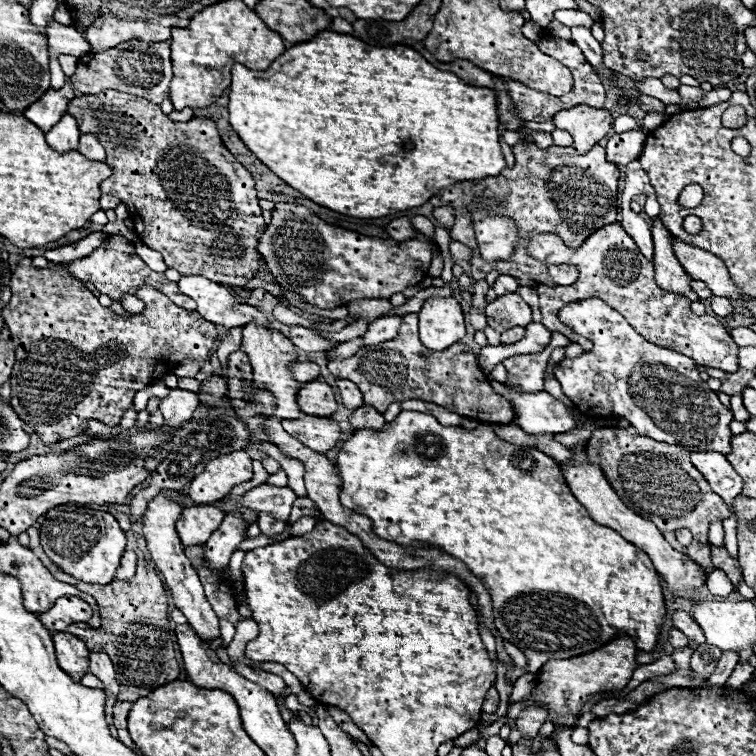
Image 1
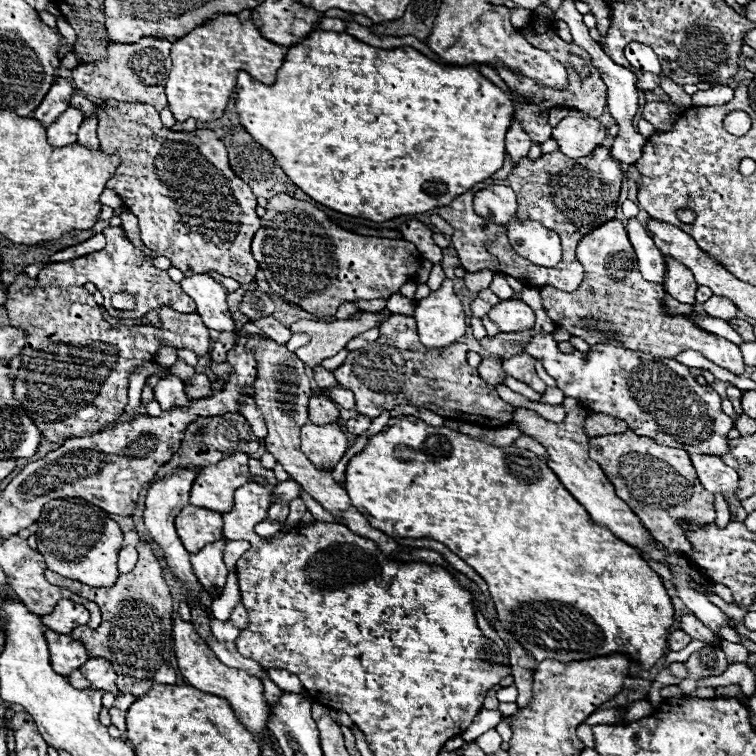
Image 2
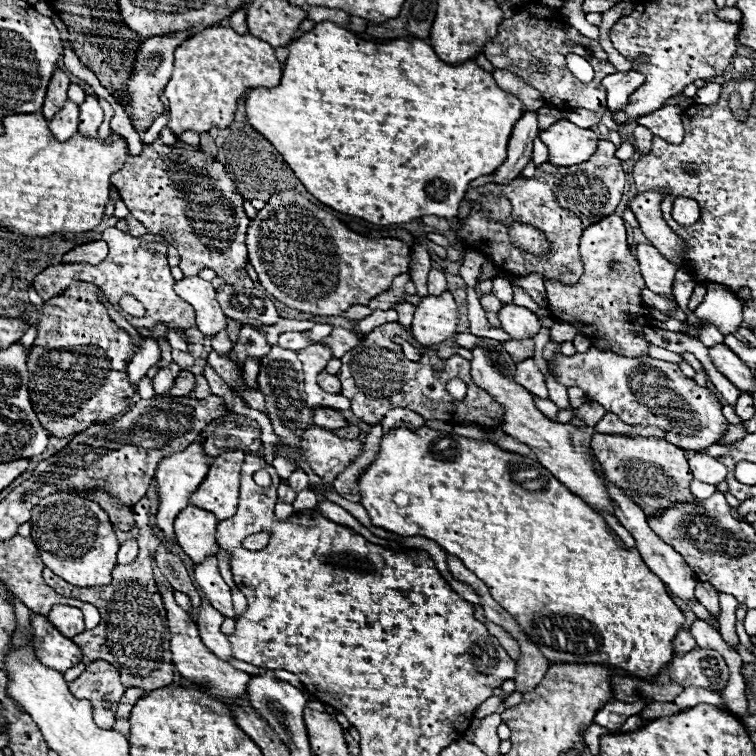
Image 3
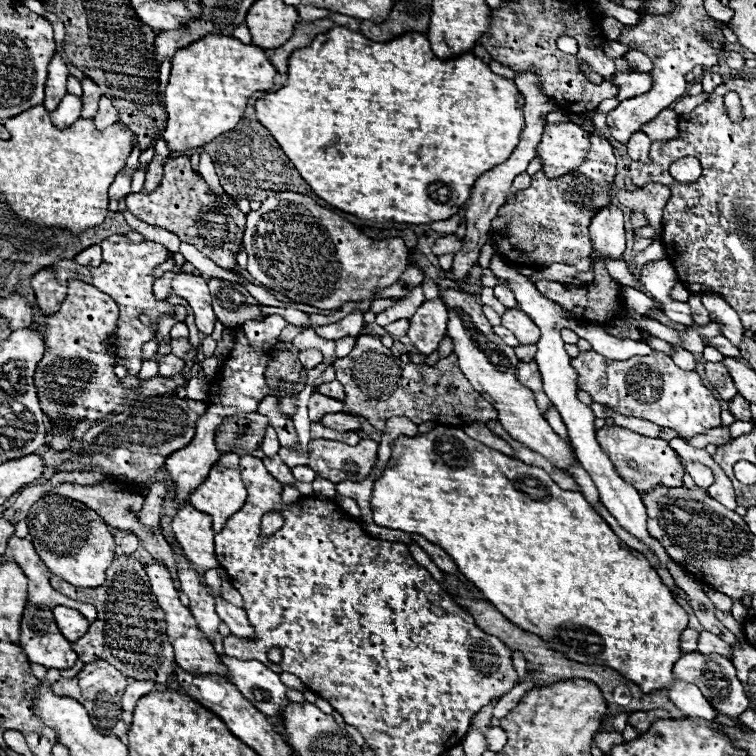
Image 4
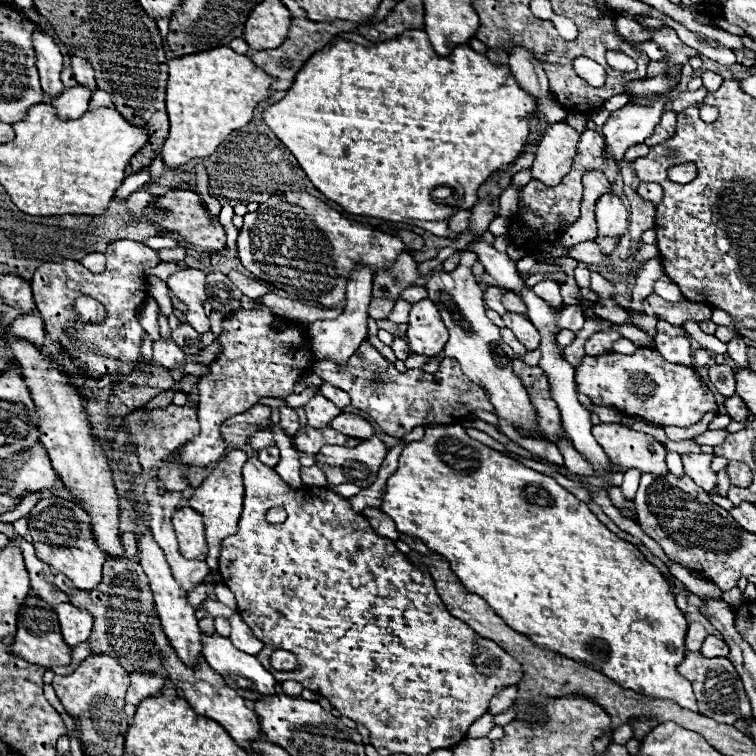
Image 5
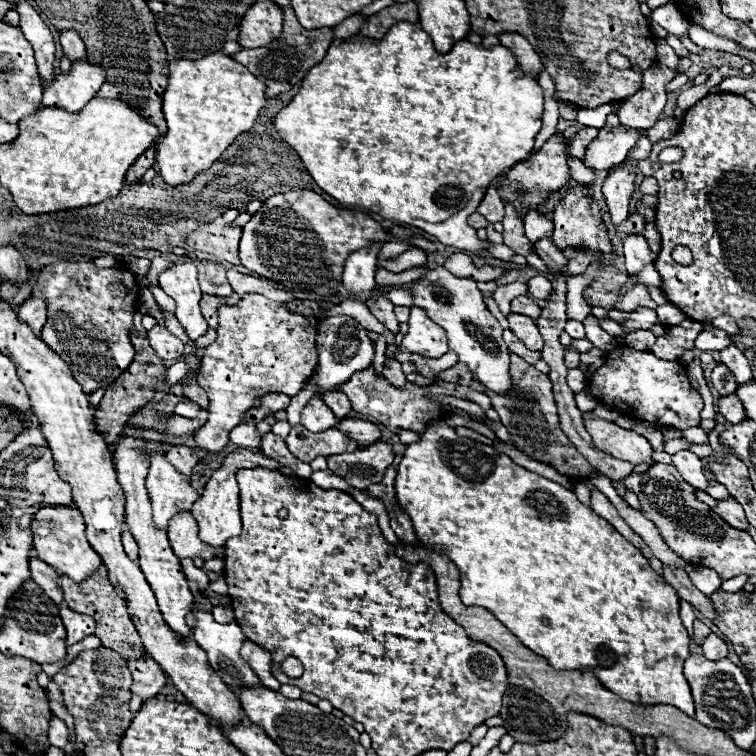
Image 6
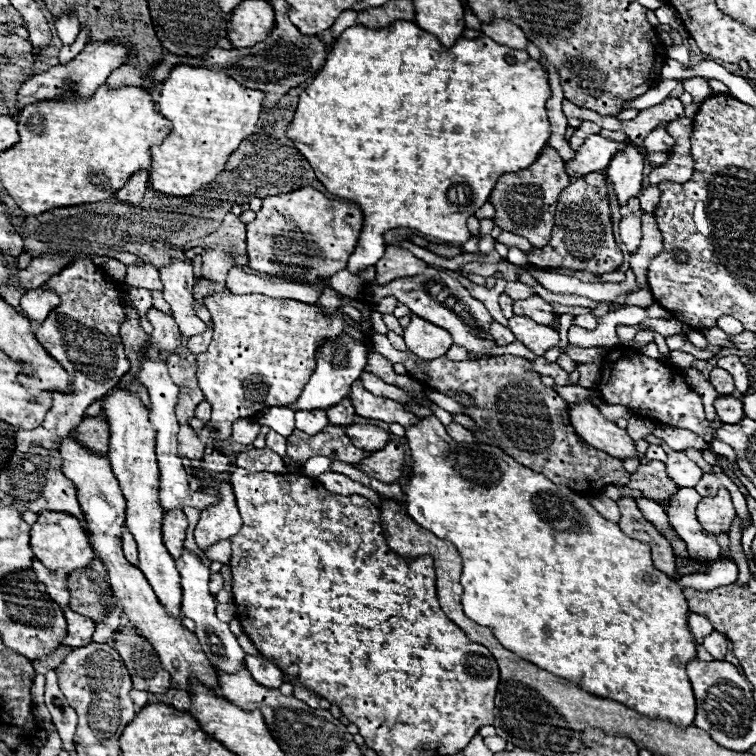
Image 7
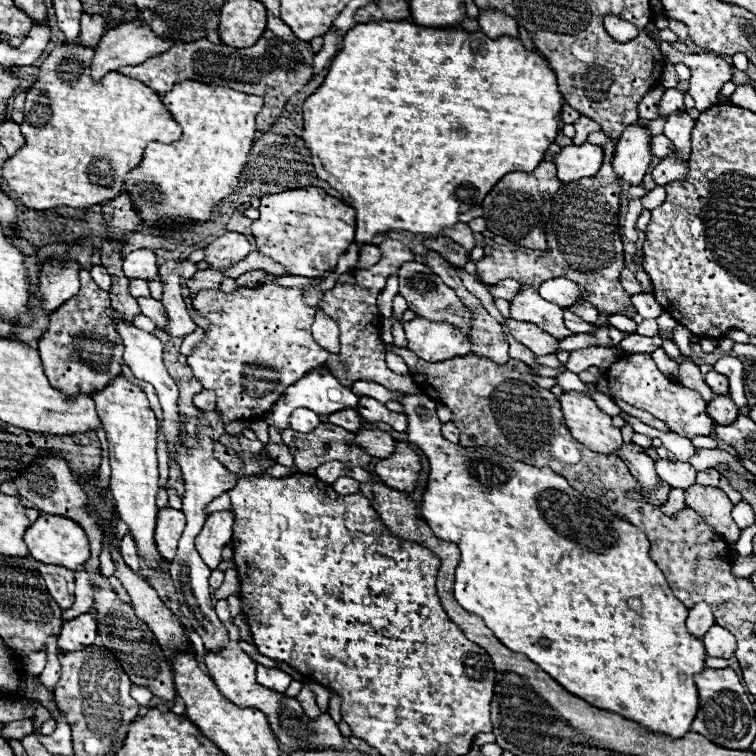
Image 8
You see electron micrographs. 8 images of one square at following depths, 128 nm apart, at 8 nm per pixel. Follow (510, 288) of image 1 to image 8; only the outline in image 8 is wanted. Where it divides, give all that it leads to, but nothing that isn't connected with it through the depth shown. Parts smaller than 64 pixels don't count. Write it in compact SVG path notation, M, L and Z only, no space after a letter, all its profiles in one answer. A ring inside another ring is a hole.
M520 286L518 294L510 302L510 318L520 322L532 322L556 340L572 336L572 332L562 322L562 312L564 310L560 306L546 302L544 298L540 298L538 290L530 286Z

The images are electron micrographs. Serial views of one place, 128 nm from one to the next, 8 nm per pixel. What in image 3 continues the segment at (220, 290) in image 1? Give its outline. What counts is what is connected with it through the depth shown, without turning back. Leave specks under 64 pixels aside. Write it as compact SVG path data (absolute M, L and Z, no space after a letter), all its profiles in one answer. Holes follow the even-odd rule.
M192 276L182 278L174 284L174 292L194 306L196 310L196 326L202 334L214 336L216 332L226 328L226 316L222 314L218 302L216 302L216 290L210 282ZM286 332L280 336L280 346L286 346L290 350L302 350L310 346L312 342L302 334L302 332Z

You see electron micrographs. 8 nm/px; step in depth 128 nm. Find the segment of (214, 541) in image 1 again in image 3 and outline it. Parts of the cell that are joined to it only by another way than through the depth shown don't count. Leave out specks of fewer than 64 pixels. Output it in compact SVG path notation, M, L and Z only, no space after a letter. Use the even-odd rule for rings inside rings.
M206 558L202 564L194 566L194 576L198 586L204 590L206 598L210 604L224 616L224 618L234 618L234 608L230 600L230 588L222 580L218 572L218 560L216 558Z

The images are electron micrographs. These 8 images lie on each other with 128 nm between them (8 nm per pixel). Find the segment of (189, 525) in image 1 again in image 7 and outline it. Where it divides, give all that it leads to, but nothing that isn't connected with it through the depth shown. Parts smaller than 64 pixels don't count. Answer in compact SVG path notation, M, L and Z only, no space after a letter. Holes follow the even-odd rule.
M170 510L164 514L162 542L164 542L164 546L172 558L180 558L180 554L182 554L186 528L188 528L188 520L186 520L182 510ZM220 540L218 544L210 546L210 550L206 550L208 560L218 560L222 564L230 562L230 554L232 554L232 550L230 550L230 542L228 540Z

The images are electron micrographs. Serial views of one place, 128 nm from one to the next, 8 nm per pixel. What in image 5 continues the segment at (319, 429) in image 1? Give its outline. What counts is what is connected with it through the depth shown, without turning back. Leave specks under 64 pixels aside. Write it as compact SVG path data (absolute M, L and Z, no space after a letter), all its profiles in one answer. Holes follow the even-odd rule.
M376 436L362 440L356 448L324 446L316 454L316 466L322 466L330 484L356 484L368 488L374 484L388 448Z

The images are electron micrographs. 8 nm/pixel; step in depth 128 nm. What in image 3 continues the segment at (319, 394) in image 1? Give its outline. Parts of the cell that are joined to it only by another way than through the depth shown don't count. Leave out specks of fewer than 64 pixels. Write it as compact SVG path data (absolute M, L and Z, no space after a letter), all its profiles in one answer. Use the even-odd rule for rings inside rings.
M326 408L314 410L314 424L322 426L322 428L328 428L328 430L336 430L336 428L348 426L348 422L342 416L342 412L338 412L338 410L326 410Z

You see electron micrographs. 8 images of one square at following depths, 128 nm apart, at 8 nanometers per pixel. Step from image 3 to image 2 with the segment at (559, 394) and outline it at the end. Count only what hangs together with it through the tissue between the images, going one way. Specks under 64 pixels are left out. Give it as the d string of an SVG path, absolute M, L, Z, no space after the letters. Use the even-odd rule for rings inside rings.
M548 388L548 390L542 394L542 402L544 402L544 404L552 404L552 406L562 404L564 398L566 398L564 392L558 390L558 388Z

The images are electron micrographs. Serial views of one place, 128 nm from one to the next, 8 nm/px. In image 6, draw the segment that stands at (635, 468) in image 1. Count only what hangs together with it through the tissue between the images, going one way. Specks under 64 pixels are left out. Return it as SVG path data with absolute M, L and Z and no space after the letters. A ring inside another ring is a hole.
M588 412L582 418L584 418L584 426L586 426L588 434L592 436L598 450L602 450L614 458L632 462L634 466L644 464L644 462L648 462L650 466L654 464L650 458L652 446L648 444L648 440L644 436L640 436L632 430L624 430L624 428L616 426L614 422L590 416Z

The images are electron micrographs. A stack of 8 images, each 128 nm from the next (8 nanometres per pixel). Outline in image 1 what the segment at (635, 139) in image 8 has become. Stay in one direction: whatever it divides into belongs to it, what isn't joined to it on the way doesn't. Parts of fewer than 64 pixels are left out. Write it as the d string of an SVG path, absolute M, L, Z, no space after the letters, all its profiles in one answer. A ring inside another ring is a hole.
M618 222L606 224L596 230L592 236L584 240L580 248L568 248L556 234L536 234L528 240L526 246L528 256L546 264L574 264L580 270L578 282L574 286L558 286L558 288L538 288L540 296L540 310L542 310L542 324L552 332L558 330L568 336L572 342L580 344L584 350L590 350L590 340L574 334L558 320L560 308L570 302L578 302L584 298L600 298L610 308L618 310L628 324L642 334L648 342L670 348L692 358L698 366L710 366L724 372L738 372L738 346L734 344L728 330L714 318L714 316L696 316L690 310L690 300L670 294L654 282L652 264L642 258L642 252L634 244L634 240L622 230Z

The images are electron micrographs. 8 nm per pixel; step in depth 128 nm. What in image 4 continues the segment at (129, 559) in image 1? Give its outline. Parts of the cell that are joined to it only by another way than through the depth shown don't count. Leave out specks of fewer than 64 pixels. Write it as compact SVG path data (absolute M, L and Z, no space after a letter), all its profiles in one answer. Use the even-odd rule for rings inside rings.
M126 534L126 536L120 540L120 548L124 550L126 556L134 554L134 552L138 550L138 546L140 546L140 540L138 540L138 536L134 536L134 534Z

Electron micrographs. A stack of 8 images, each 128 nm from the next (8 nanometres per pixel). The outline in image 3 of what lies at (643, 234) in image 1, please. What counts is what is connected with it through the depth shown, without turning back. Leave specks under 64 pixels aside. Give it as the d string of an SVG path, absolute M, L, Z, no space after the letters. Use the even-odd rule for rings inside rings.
M640 244L636 250L638 262L640 262L640 272L646 282L646 288L650 288L654 294L660 294L664 298L672 298L672 284L678 266L670 264L654 246Z

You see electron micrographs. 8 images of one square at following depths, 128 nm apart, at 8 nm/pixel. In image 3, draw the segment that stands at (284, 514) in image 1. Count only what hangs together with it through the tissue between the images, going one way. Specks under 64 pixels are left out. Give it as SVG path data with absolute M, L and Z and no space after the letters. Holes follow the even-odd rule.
M296 470L296 472L292 472L292 476L288 478L288 482L290 482L290 488L292 490L304 490L304 488L308 488L310 484L308 484L308 476L302 472L302 470Z

